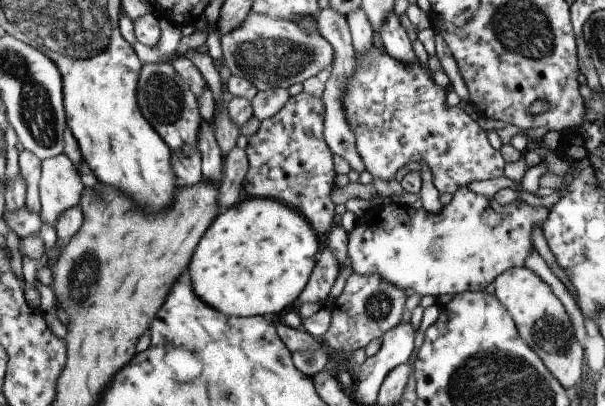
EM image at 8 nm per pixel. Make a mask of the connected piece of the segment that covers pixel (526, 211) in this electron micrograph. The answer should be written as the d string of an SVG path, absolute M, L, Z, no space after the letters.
M466 187L456 189L451 195L450 202L442 205L436 214L392 203L369 207L356 219L347 236L347 253L353 272L359 275L376 273L382 280L401 288L405 296L417 294L420 298L426 295L436 298L443 294L453 296L466 291L484 291L504 270L524 264L534 250L530 232L545 221L549 213L546 207L532 207L520 199L498 204L492 197L477 195Z

